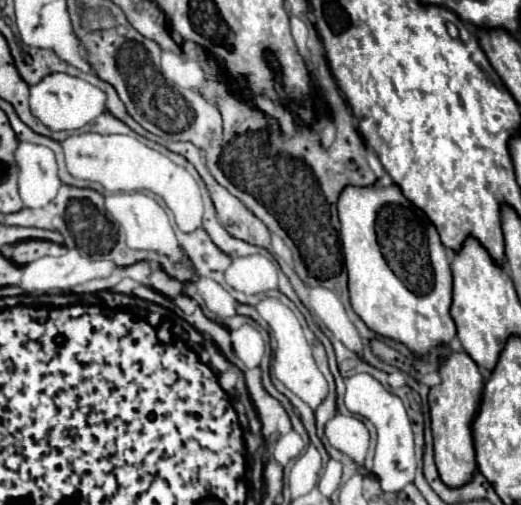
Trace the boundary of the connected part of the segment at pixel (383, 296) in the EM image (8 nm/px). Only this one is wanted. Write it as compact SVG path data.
M372 185L368 189L360 189L360 187L348 187L344 189L344 193L340 195L340 201L338 201L338 213L340 213L340 237L342 237L342 253L344 253L344 263L346 263L346 269L348 269L348 287L350 287L350 301L352 301L352 307L356 311L356 315L378 335L382 337L388 337L388 339L394 339L394 341L400 341L404 343L414 355L418 357L426 357L430 353L430 349L438 349L442 345L448 345L454 337L456 337L456 323L454 319L450 317L450 305L452 305L452 273L450 273L450 265L446 261L446 249L444 245L440 243L440 237L438 237L438 231L436 227L424 217L424 213L420 209L416 209L402 193L396 185L392 187L386 187L386 189L380 189L378 185Z

